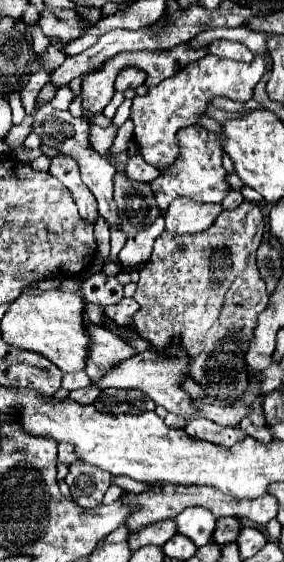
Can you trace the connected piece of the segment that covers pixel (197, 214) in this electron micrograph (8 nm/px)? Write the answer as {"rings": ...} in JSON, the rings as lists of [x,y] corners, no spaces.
{"rings":[[[176,198],[168,206],[166,230],[178,234],[196,234],[212,226],[212,220],[222,212],[220,204],[204,204],[186,198]]]}

